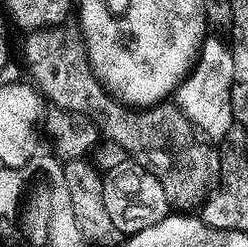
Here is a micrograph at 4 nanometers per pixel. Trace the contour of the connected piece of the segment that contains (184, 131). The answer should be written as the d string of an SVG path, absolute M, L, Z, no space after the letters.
M67 24L46 25L24 34L25 46L21 53L33 76L29 76L32 84L50 106L87 115L87 119L95 123L98 134L119 143L128 160L142 165L159 179L174 210L193 211L204 205L220 183L218 150L199 136L176 104L162 103L138 109L110 97L93 73L80 28Z

